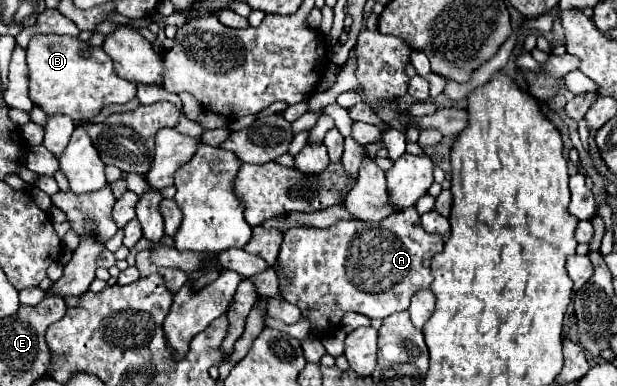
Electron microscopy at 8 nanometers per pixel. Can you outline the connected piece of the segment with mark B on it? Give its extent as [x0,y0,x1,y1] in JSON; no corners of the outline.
[27,35,135,119]

